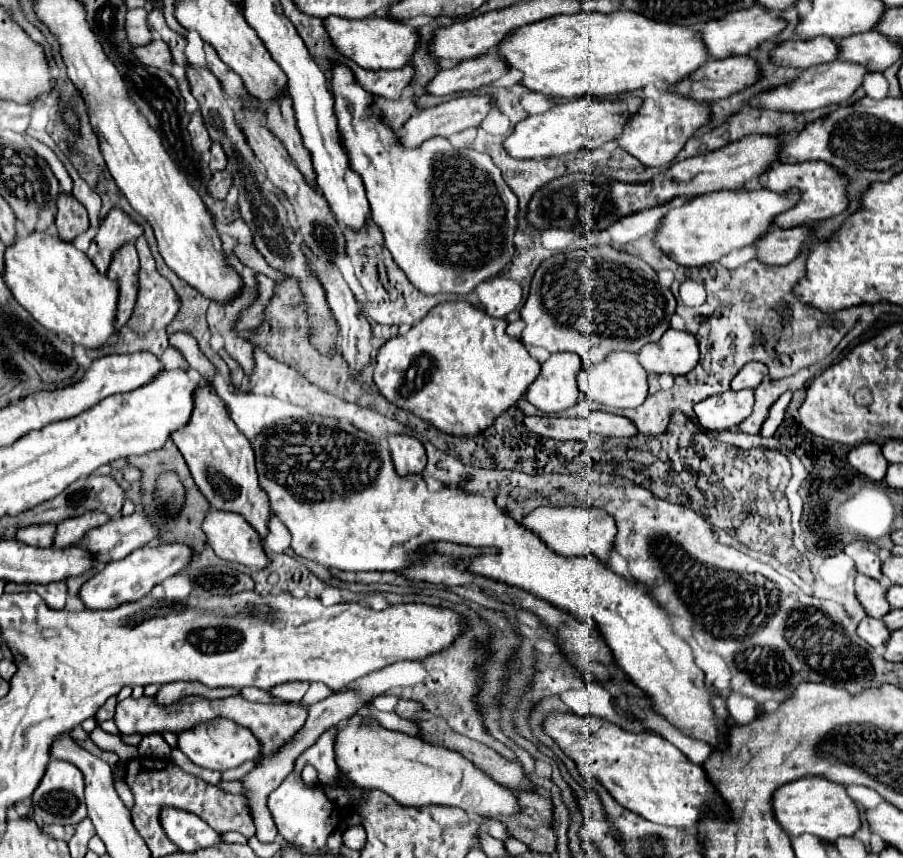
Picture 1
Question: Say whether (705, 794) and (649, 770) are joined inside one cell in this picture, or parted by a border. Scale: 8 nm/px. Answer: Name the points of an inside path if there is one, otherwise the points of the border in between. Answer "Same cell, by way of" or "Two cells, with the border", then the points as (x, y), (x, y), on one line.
Same cell, by way of (695, 799), (673, 785), (655, 782)

